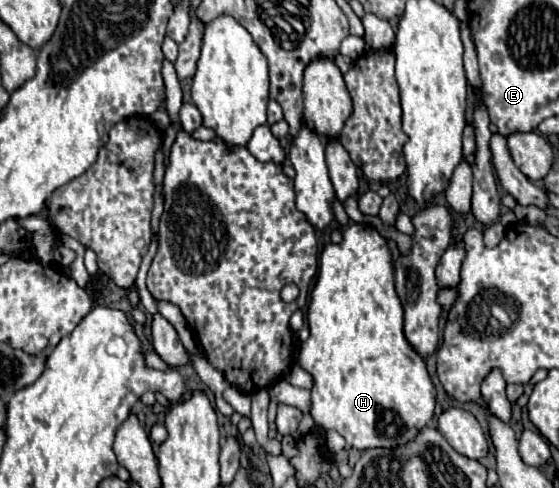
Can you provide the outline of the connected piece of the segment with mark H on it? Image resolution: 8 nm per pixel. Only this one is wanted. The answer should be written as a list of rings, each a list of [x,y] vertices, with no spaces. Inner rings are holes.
[[[349,225],[343,229],[343,243],[339,245],[327,245],[321,253],[321,265],[319,265],[319,279],[317,285],[311,293],[311,303],[309,303],[309,311],[307,311],[307,321],[309,321],[309,339],[301,345],[299,353],[297,353],[297,363],[313,375],[315,385],[311,389],[311,417],[315,419],[315,423],[323,425],[325,429],[333,429],[339,435],[345,437],[347,447],[351,449],[359,449],[359,451],[367,451],[367,449],[375,449],[375,447],[387,447],[393,449],[397,445],[407,445],[409,441],[413,441],[419,433],[419,429],[427,427],[427,423],[433,419],[433,411],[435,411],[435,387],[433,381],[427,373],[427,365],[425,359],[413,349],[413,345],[405,339],[403,333],[403,307],[401,301],[395,293],[395,283],[393,283],[393,267],[391,267],[391,253],[387,247],[387,241],[369,225]]]

